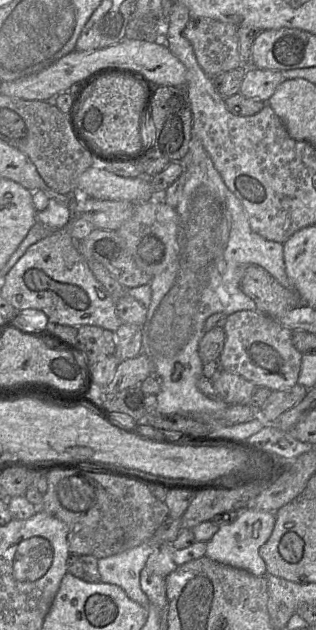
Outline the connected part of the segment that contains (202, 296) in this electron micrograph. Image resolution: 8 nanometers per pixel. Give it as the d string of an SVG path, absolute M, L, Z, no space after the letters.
M193 130L189 151L179 162L185 171L181 198L175 207L179 217L179 253L164 271L152 277L149 283L152 289L151 303L147 307L147 318L142 325L143 353L152 360L154 373L161 381L161 390L156 395L155 410L159 414L216 412L228 405L234 405L222 400L212 400L199 391L197 382L203 376L199 343L205 333L205 322L212 314L222 312L230 315L241 310L257 309L255 302L241 289L241 277L248 265L260 265L282 286L295 295L300 295L287 275L283 244L268 240L253 231L242 202L227 187L210 154L202 142L193 135Z

